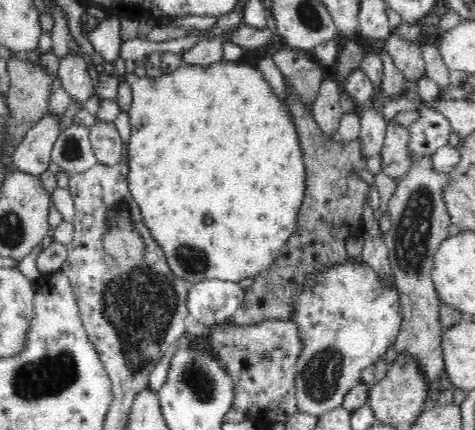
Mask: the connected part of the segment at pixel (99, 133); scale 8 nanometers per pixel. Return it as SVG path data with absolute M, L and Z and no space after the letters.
M96 121L89 131L97 161L103 165L117 165L122 158L123 141L119 137L115 124Z

